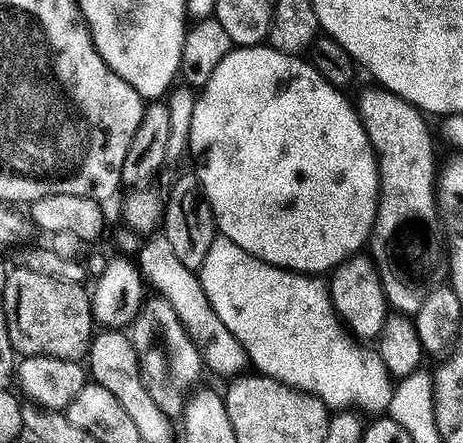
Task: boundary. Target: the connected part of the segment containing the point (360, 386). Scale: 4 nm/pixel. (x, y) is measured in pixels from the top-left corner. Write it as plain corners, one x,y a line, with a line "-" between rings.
220,235
214,236
199,276
211,307
215,307
215,315
219,315
219,319
223,319
223,327
235,335
258,374
289,385
298,393
308,393
330,411
349,411
355,407
352,405
358,405
363,412
372,415
381,415
388,410
394,387
391,375
376,351
370,352
370,357
365,353
357,357
353,350
354,338
338,317
337,309
329,298
329,286
320,276
275,267

